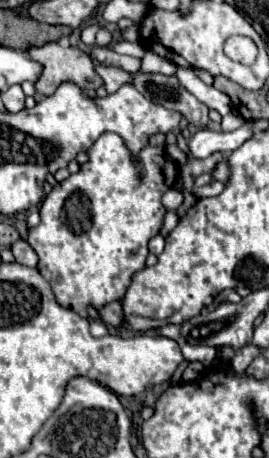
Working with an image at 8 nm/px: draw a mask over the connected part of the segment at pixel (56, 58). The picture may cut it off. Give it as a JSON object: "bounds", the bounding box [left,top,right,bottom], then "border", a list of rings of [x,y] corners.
{"bounds":[28,42,104,96],"border":[[[50,42],[40,48],[30,48],[28,56],[44,66],[42,76],[36,82],[36,90],[44,96],[54,94],[62,82],[72,82],[82,90],[104,86],[94,70],[90,54],[80,48],[62,48],[58,42]]]}

